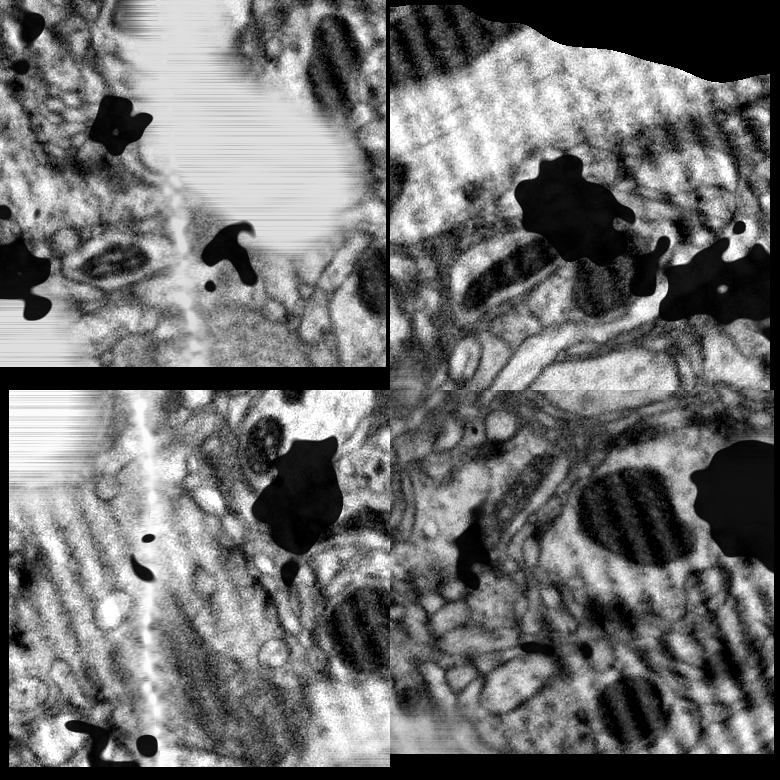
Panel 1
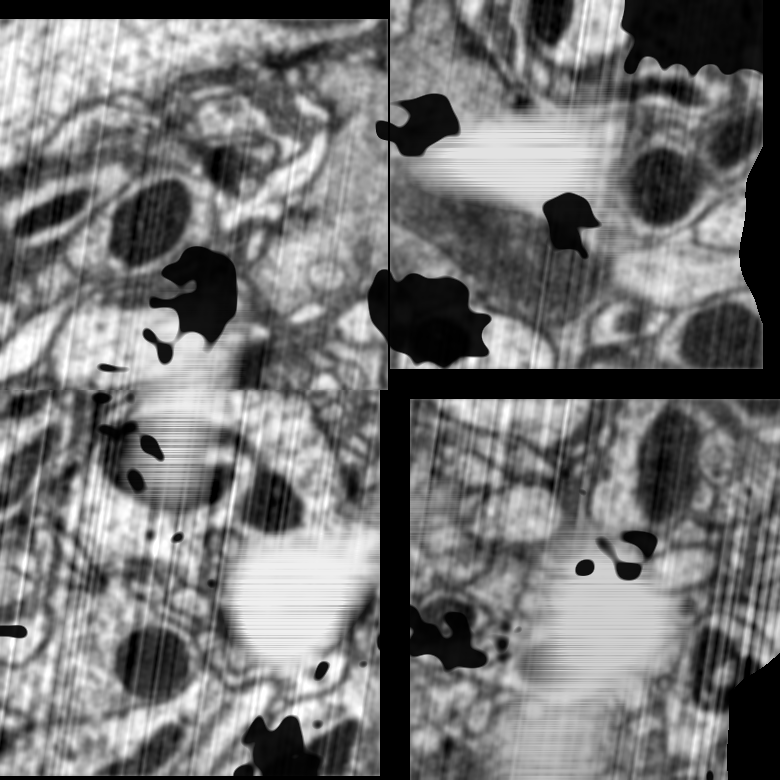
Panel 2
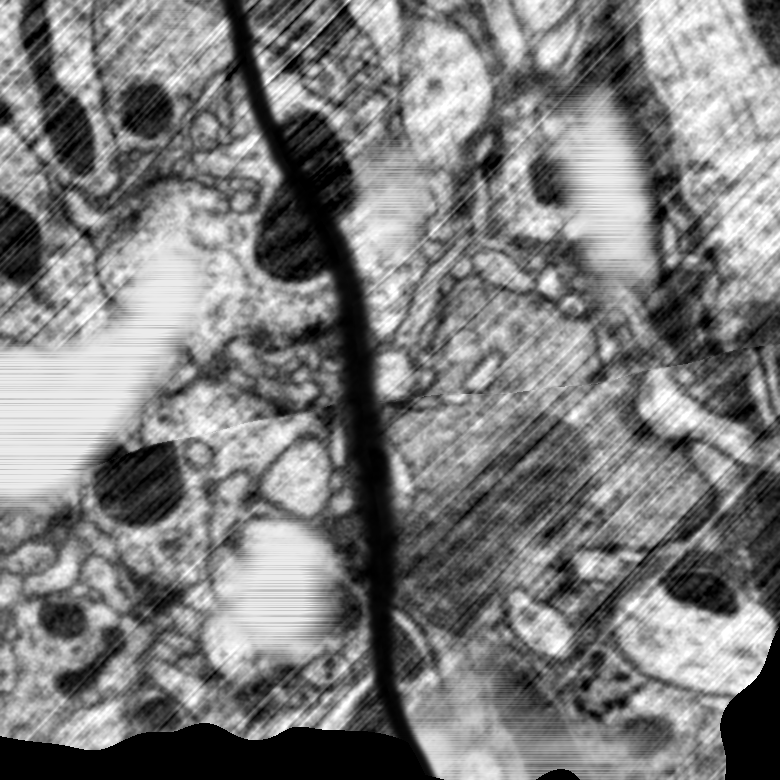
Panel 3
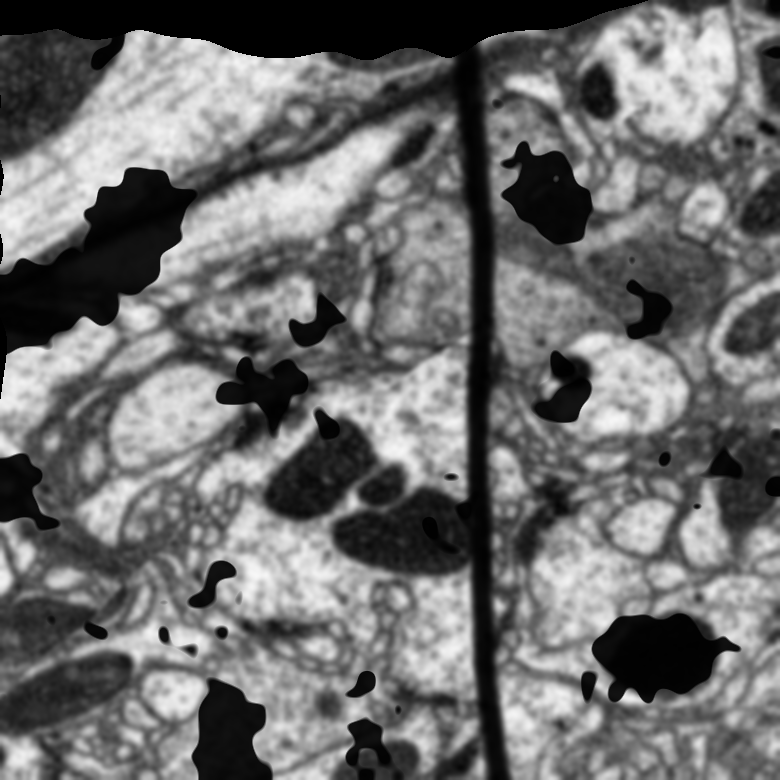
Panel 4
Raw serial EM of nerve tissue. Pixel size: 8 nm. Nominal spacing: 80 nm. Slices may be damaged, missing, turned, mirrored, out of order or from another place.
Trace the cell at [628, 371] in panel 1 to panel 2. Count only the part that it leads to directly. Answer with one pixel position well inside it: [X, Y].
[108, 346]

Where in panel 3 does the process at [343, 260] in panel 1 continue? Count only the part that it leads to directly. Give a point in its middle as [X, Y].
[96, 571]

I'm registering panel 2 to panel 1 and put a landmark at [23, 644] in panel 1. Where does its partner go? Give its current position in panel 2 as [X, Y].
[323, 220]

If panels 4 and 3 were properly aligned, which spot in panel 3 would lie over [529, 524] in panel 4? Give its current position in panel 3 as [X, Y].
[278, 388]

